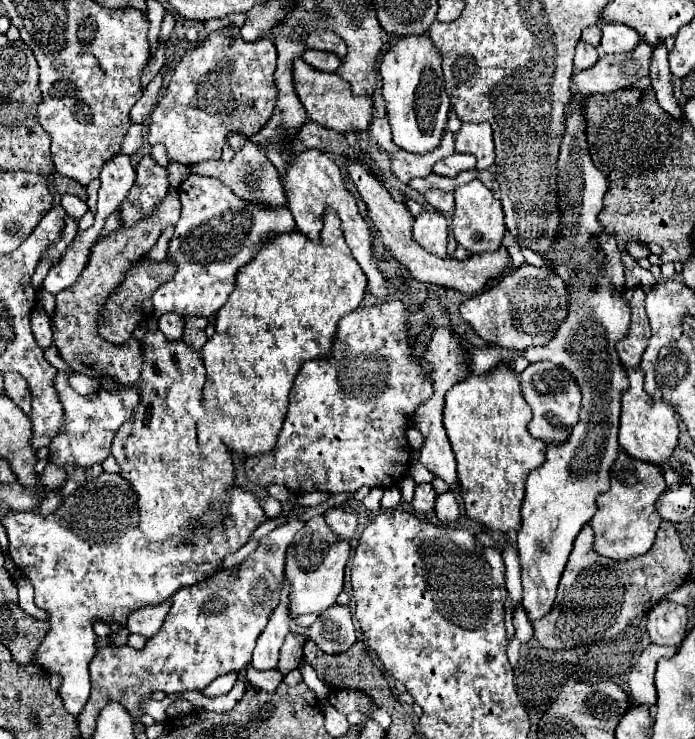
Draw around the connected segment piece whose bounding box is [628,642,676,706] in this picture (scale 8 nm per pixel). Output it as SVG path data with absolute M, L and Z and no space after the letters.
M648 644L648 648L642 651L638 662L630 670L628 677L629 696L634 704L656 704L656 688L654 688L654 670L656 670L658 658L670 658L674 656L674 646L662 646L662 644Z

